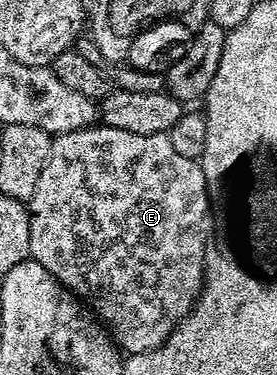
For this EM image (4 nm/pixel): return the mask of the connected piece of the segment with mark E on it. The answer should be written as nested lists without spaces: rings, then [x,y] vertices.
[[[93,125],[55,136],[50,149],[50,157],[46,161],[46,169],[42,169],[42,177],[38,177],[38,189],[34,189],[34,197],[26,206],[30,221],[29,256],[35,259],[38,265],[42,265],[42,269],[46,269],[63,287],[68,288],[77,299],[83,301],[95,312],[99,322],[112,336],[121,352],[137,355],[161,347],[168,340],[173,329],[192,312],[192,306],[196,304],[196,298],[199,297],[200,290],[204,288],[204,258],[209,245],[206,235],[200,231],[192,230],[207,215],[209,218],[209,189],[204,170],[200,168],[199,162],[190,157],[182,157],[171,145],[169,134],[126,133],[126,129]]]

